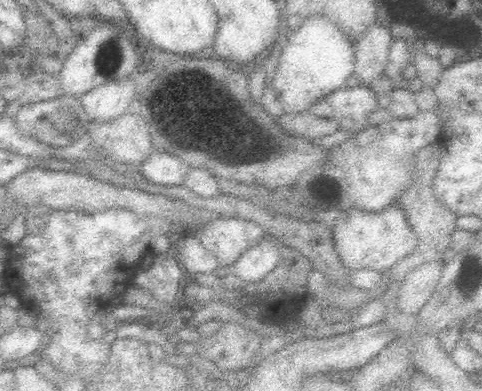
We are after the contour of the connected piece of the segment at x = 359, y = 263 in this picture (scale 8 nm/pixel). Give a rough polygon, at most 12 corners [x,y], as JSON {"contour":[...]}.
{"contour":[[397,204],[341,212],[333,240],[351,270],[387,270],[417,246]]}

